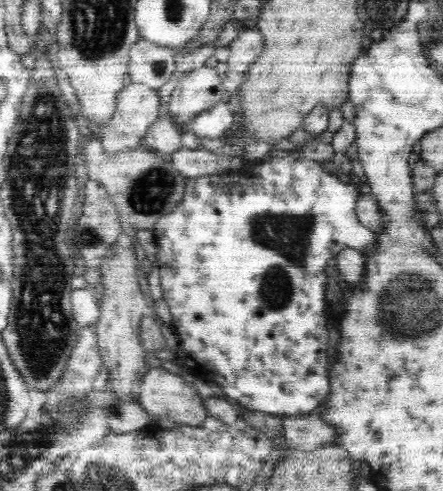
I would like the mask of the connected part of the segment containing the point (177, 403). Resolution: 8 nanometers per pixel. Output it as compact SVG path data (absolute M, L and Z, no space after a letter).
M152 367L143 376L138 388L138 401L146 409L150 421L158 418L168 418L182 425L200 426L209 415L204 407L203 399L198 392L182 379L182 374L176 375L160 367Z

